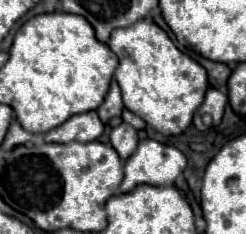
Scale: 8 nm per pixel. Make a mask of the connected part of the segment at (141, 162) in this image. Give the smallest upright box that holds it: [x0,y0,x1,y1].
[121,139,187,193]

